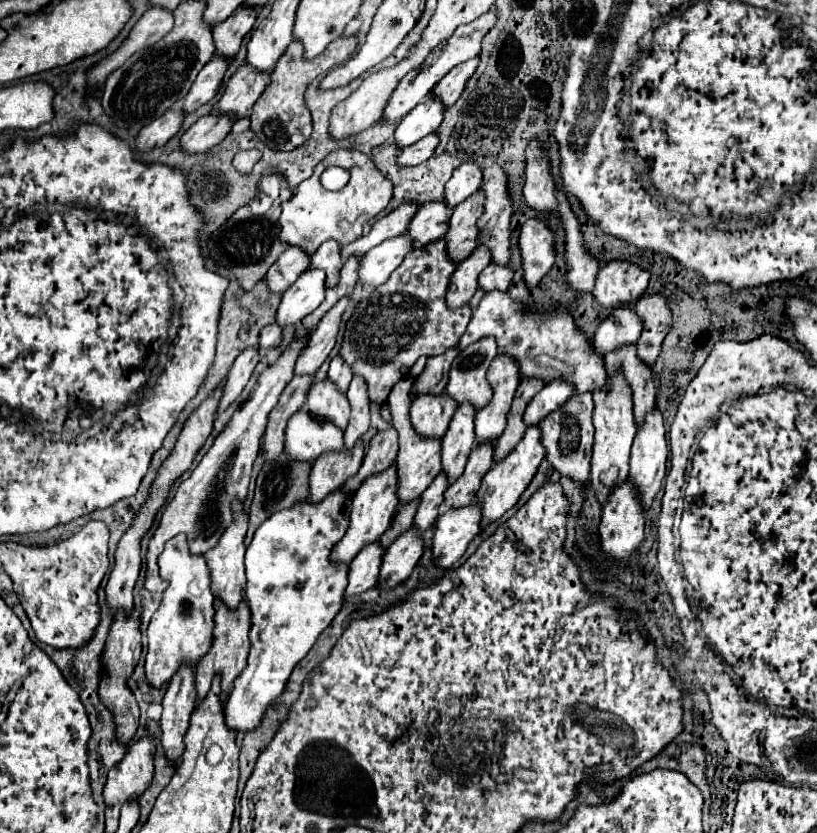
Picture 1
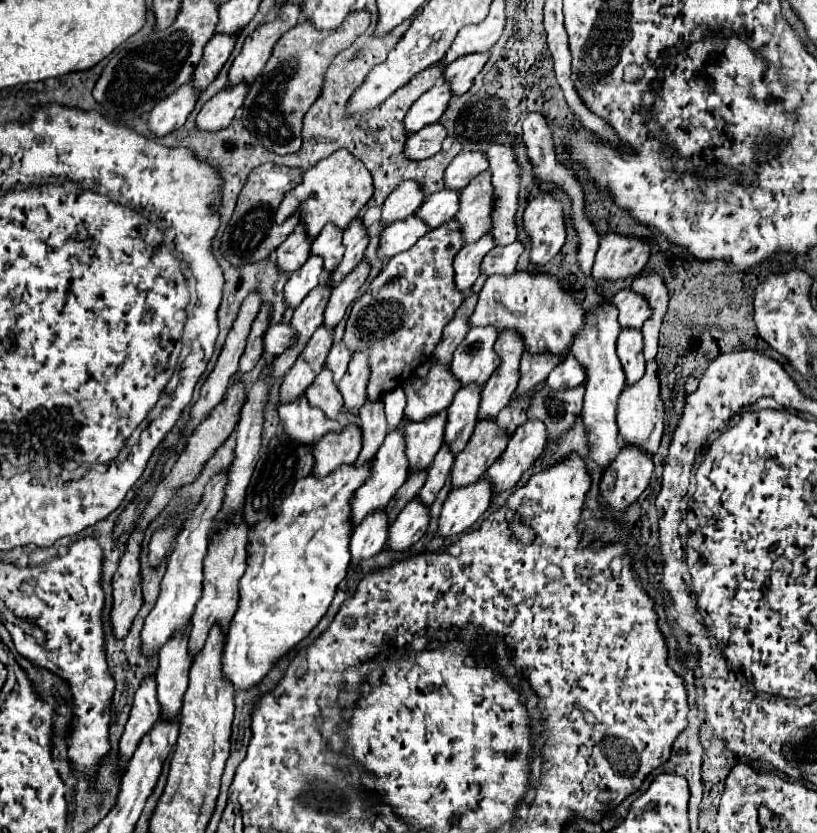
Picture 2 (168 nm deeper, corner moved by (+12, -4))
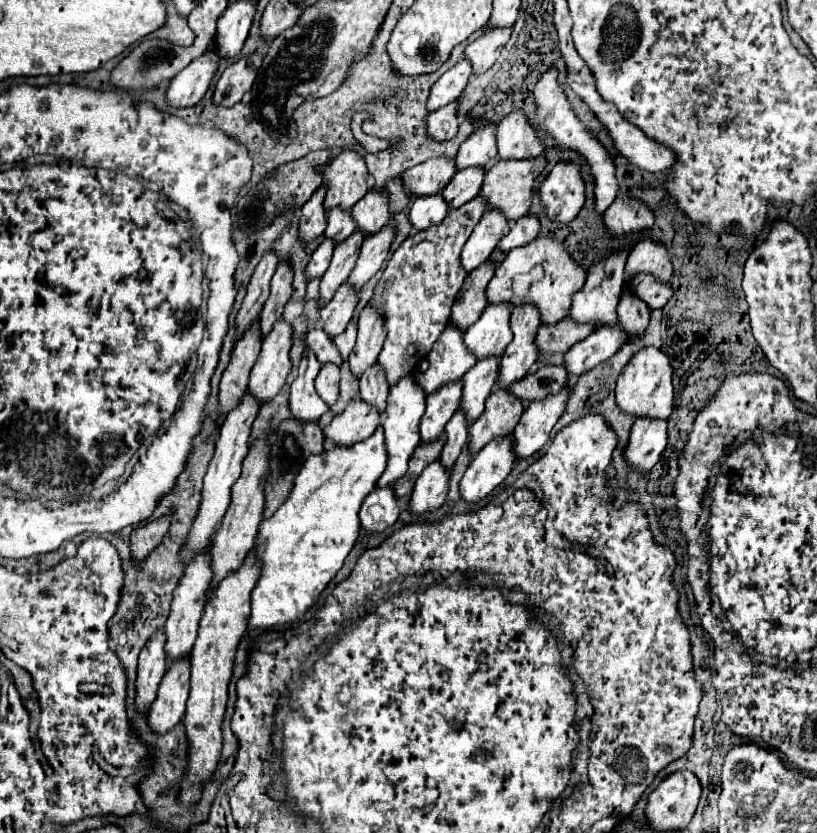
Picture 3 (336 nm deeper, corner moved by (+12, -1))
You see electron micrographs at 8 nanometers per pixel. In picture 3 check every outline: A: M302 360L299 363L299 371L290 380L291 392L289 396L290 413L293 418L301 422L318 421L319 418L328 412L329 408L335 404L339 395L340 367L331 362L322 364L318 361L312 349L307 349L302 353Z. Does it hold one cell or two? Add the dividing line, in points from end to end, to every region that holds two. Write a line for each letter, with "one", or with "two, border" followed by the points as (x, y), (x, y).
A: two, border (323, 364), (315, 377), (314, 387), (316, 393), (329, 407)

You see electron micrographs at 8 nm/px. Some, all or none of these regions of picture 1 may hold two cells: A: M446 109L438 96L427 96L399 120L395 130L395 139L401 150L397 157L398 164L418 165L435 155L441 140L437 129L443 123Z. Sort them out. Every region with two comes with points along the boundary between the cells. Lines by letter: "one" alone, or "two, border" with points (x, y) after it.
A: two, border (436, 132), (430, 132), (411, 144), (406, 145), (401, 150)

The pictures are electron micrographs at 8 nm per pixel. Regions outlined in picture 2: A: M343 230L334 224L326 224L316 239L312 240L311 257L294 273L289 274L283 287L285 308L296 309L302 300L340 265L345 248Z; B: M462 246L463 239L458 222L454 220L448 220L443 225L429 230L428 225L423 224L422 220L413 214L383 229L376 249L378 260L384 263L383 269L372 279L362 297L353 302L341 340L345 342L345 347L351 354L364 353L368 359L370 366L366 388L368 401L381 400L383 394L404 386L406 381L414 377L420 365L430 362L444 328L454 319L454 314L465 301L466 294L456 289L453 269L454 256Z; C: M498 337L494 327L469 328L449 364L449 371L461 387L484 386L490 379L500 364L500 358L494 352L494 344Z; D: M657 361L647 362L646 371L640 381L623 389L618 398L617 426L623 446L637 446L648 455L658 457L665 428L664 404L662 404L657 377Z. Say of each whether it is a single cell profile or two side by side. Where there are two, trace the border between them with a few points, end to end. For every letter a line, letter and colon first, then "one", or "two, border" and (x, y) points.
A: two, border (311, 255), (317, 255), (322, 260), (323, 276)
B: two, border (429, 230), (408, 249), (392, 256), (384, 263)
C: one
D: one

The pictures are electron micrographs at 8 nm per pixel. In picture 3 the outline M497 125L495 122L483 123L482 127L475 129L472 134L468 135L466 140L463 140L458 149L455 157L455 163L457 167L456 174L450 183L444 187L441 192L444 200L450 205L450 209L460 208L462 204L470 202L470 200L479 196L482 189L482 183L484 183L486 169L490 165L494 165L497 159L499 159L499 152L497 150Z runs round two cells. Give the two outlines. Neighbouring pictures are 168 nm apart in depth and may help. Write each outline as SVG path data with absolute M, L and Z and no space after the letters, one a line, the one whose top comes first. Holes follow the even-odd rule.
M495 122L483 123L472 134L463 140L455 157L457 170L464 170L472 166L488 167L499 159L497 150L497 125Z
M472 166L456 171L450 183L441 192L450 209L460 208L462 204L479 196L487 168Z

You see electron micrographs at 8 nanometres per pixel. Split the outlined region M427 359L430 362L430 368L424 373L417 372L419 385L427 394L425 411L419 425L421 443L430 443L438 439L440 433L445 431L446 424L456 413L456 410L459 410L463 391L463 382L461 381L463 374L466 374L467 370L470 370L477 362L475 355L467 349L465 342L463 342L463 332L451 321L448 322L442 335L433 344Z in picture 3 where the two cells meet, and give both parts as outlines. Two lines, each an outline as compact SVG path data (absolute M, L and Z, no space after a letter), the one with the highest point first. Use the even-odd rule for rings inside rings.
M451 321L433 344L427 359L430 368L424 373L417 372L419 385L426 394L434 393L442 386L461 380L463 374L477 362L475 355L463 342L463 332Z
M457 380L438 388L434 393L427 394L425 411L419 425L421 443L430 443L445 431L446 424L456 410L459 410L462 391L463 382Z

